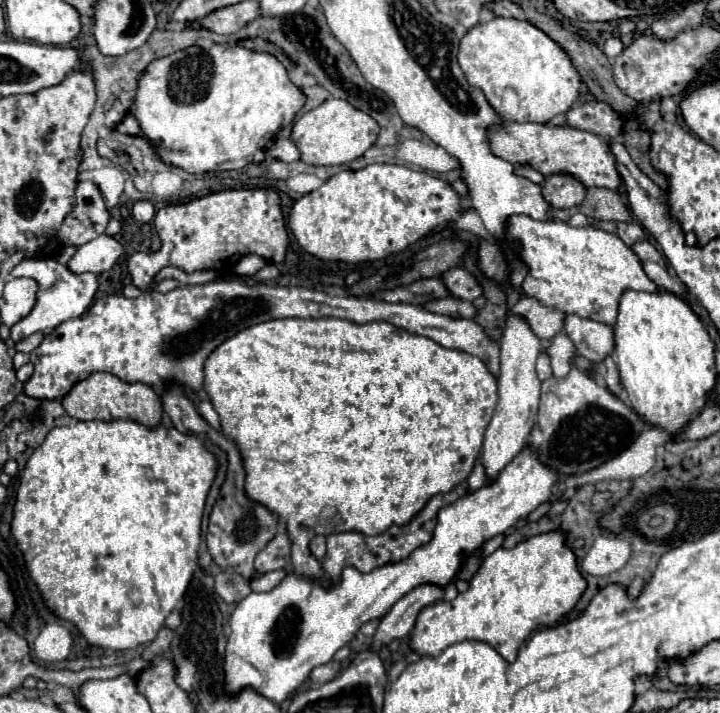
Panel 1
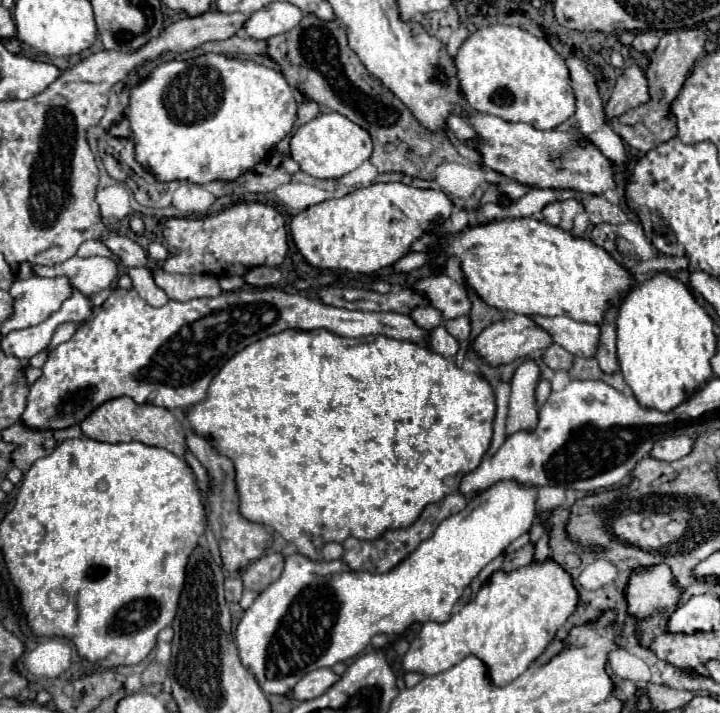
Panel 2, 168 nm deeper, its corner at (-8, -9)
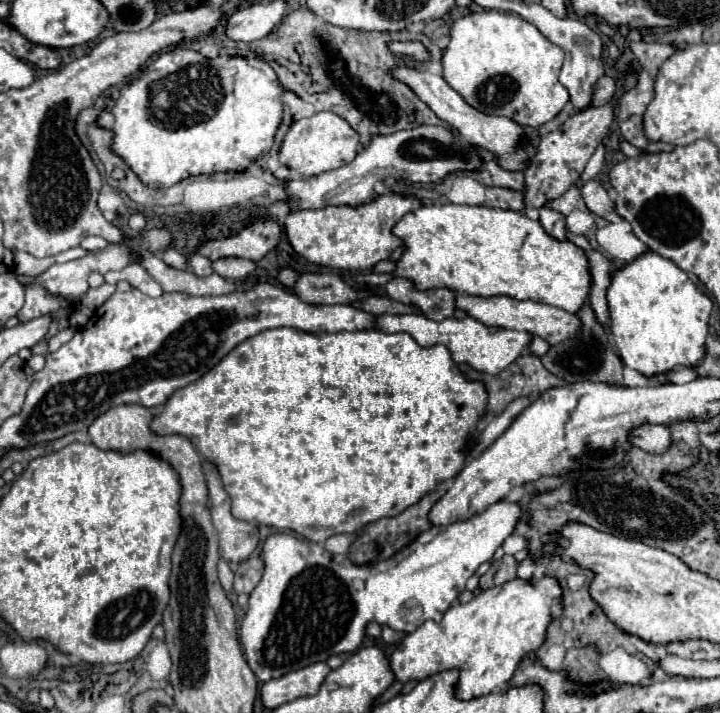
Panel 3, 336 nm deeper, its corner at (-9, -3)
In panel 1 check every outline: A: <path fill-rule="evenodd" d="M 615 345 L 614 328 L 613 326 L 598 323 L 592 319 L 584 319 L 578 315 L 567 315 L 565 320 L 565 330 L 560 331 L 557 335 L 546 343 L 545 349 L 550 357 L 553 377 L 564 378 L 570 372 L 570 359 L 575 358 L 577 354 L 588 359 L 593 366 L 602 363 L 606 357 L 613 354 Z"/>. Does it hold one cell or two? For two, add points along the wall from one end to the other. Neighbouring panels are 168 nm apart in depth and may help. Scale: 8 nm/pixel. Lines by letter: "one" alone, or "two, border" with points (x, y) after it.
A: two, border (565, 330), (564, 332), (571, 340), (577, 353)

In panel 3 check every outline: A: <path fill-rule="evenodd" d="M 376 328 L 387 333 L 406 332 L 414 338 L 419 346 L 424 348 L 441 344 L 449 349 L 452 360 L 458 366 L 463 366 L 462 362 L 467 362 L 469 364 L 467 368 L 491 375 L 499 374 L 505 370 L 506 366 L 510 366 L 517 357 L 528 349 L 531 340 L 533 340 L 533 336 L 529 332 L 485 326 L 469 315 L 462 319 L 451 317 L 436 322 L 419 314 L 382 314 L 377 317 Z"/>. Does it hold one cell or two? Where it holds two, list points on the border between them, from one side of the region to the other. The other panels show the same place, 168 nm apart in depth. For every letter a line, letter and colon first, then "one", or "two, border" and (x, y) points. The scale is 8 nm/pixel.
A: one

